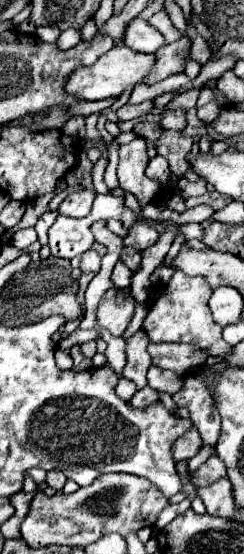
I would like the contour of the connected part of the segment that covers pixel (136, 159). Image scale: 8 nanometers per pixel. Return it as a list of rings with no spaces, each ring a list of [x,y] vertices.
[[[136,138],[130,144],[120,146],[118,180],[124,190],[132,192],[138,198],[140,206],[154,202],[162,192],[160,182],[146,178],[146,174],[144,174],[146,166],[148,166],[146,142],[142,138]]]

